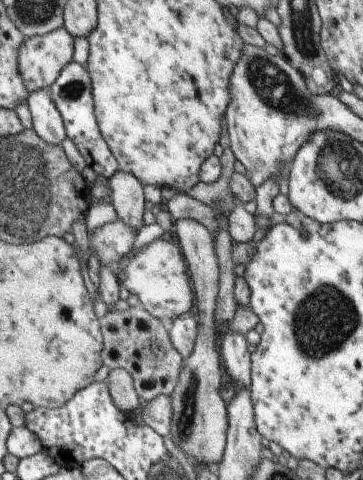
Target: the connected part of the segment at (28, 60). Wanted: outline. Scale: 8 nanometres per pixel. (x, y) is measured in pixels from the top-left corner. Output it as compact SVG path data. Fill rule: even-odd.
M63 27L44 35L23 38L16 63L26 93L40 89L48 91L60 70L72 62L73 45L73 37Z

